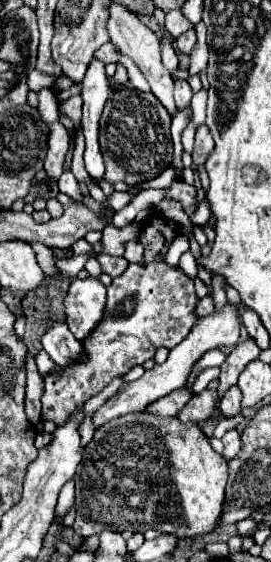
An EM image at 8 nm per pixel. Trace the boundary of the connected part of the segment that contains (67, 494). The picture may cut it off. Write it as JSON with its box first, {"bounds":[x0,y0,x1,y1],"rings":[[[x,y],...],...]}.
{"bounds":[56,481,74,525],"rings":[[[74,481],[66,483],[60,491],[60,499],[58,499],[58,505],[56,505],[56,523],[62,525],[66,513],[72,509],[74,505]]]}

